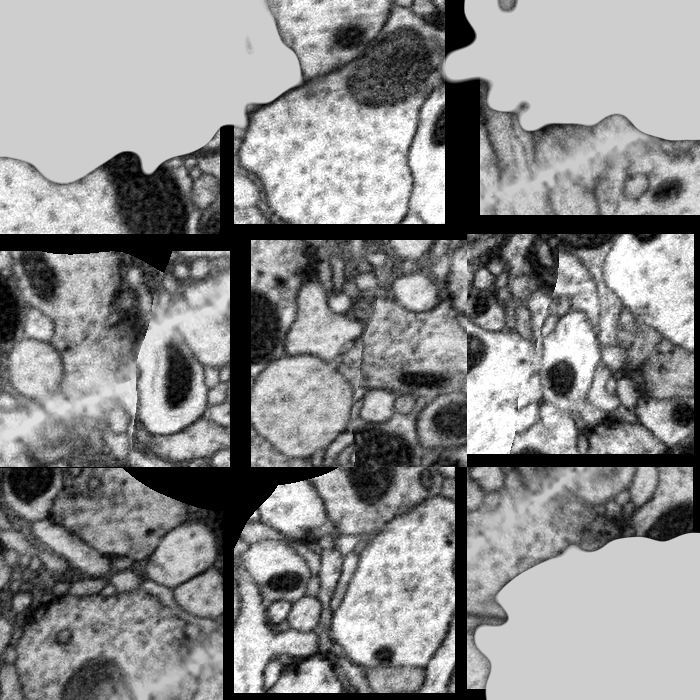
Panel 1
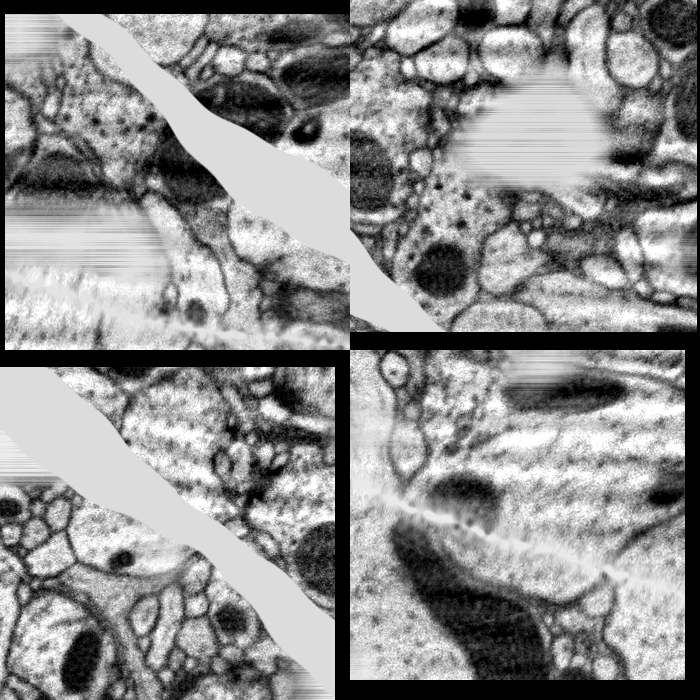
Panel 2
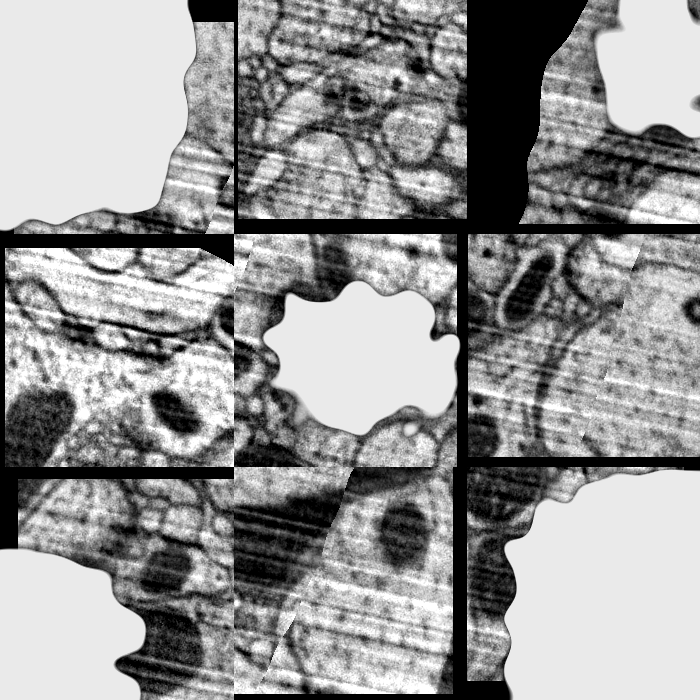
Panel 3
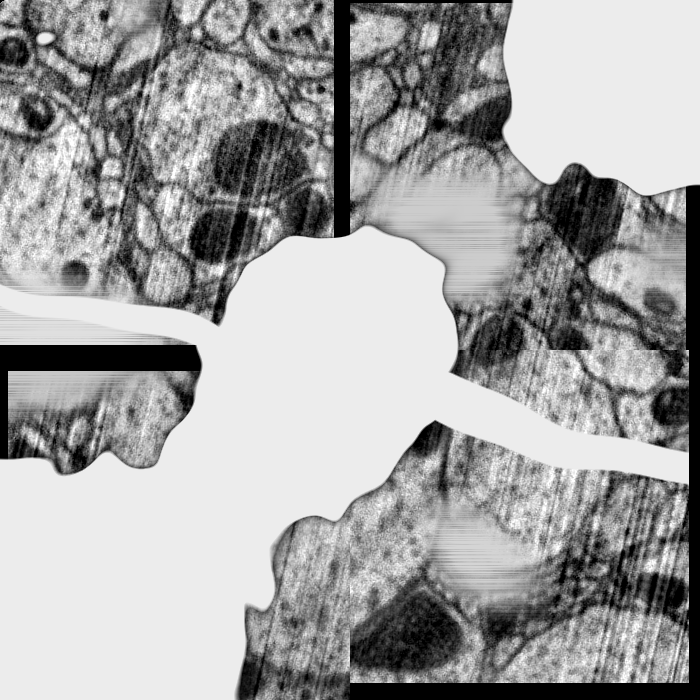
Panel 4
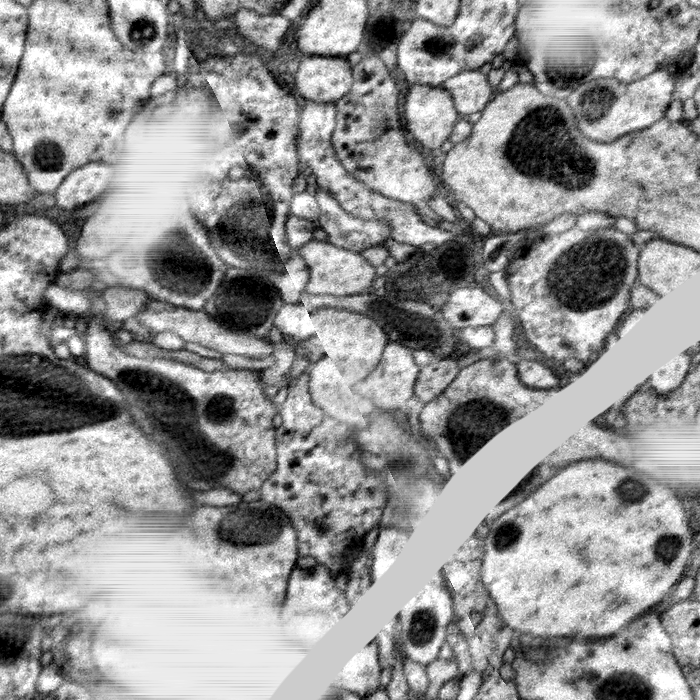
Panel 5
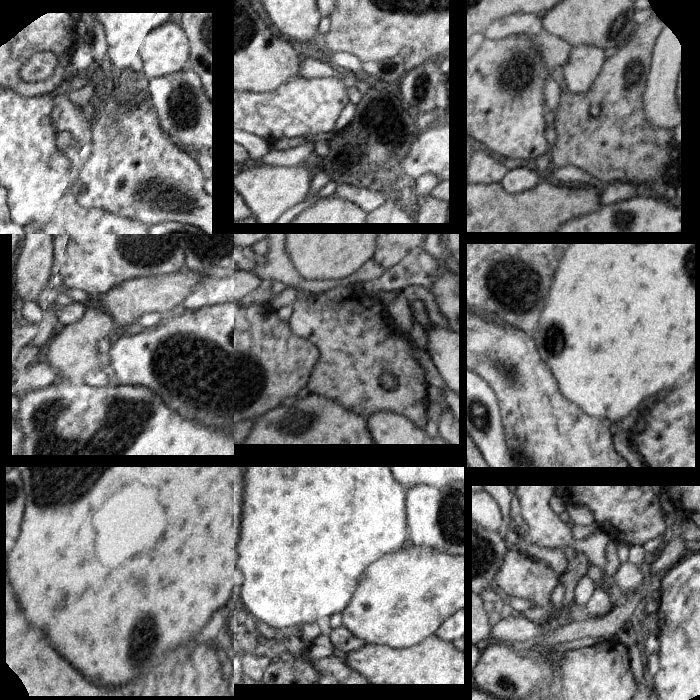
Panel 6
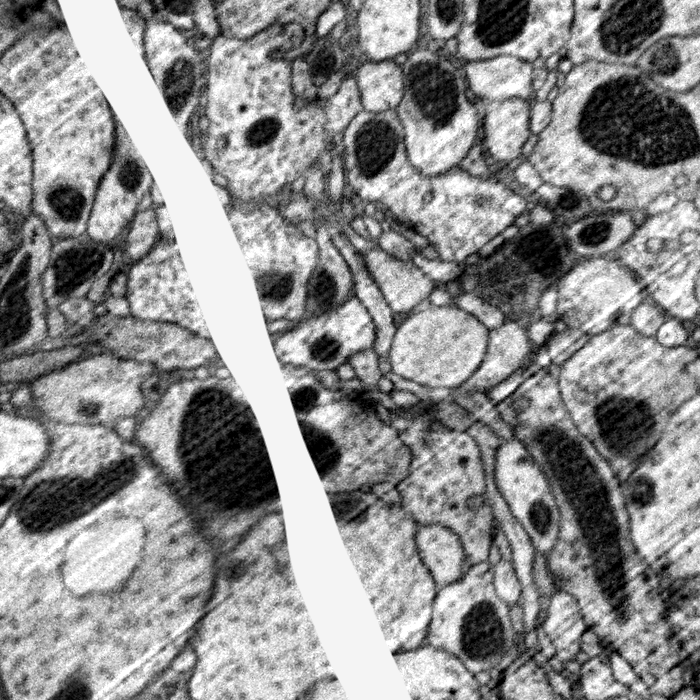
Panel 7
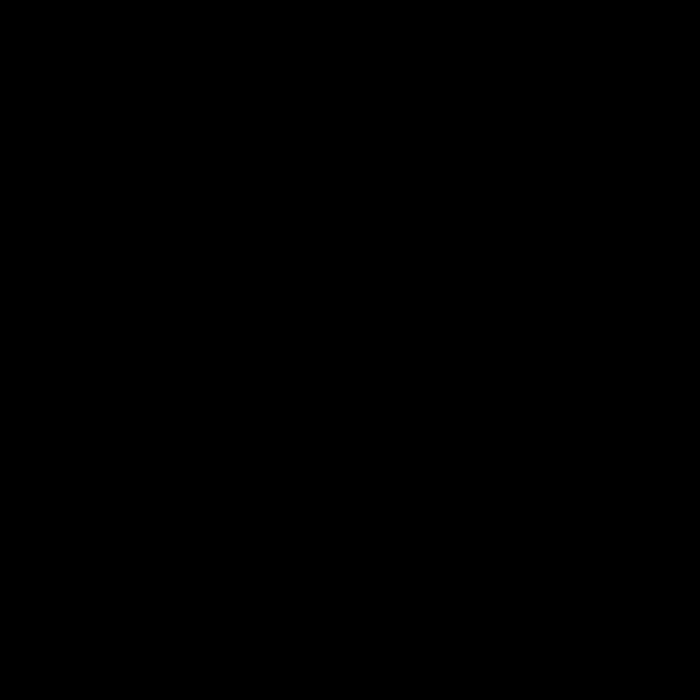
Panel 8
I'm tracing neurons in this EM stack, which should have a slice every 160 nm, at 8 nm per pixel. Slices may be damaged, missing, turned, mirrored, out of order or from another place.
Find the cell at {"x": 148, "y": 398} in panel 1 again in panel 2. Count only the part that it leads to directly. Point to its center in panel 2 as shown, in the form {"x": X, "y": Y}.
{"x": 585, "y": 38}

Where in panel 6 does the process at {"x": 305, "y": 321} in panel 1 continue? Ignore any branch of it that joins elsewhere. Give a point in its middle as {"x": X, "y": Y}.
{"x": 270, "y": 191}

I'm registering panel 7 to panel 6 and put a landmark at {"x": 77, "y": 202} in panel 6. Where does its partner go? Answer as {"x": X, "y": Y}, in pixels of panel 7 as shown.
{"x": 253, "y": 202}

